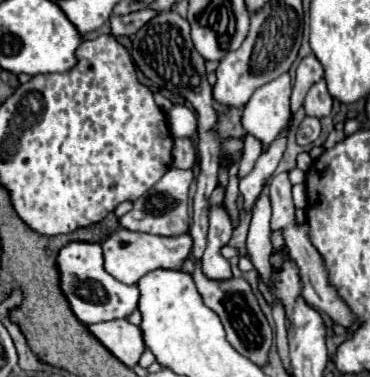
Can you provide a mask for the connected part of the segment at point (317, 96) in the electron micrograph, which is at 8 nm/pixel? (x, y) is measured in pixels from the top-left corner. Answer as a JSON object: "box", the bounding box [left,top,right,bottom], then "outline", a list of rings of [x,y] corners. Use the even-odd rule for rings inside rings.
{"box":[304,79,332,117],"outline":[[[320,79],[316,85],[310,87],[306,99],[304,99],[304,109],[306,109],[306,115],[312,115],[312,117],[326,117],[330,115],[332,111],[332,95],[328,93],[328,87],[326,87],[326,81]]]}

